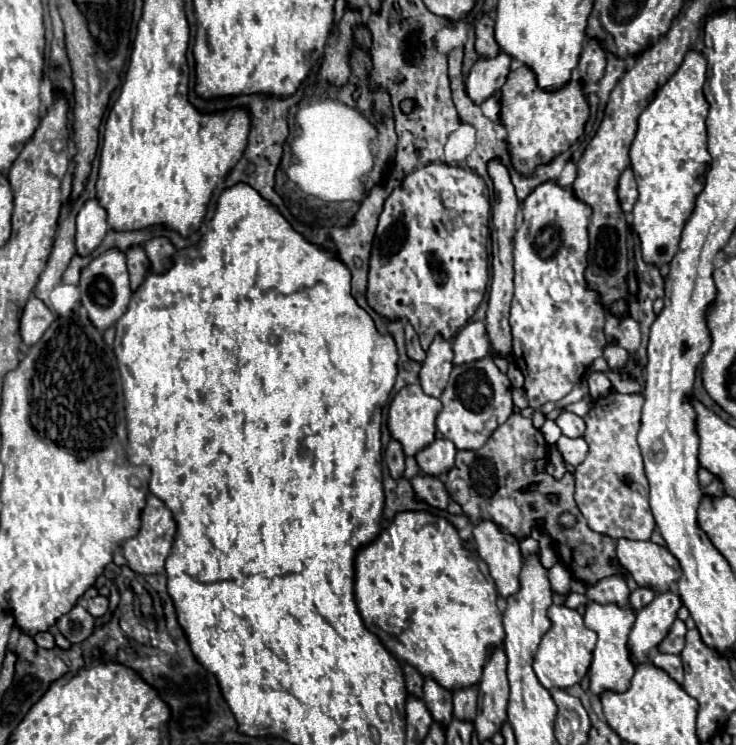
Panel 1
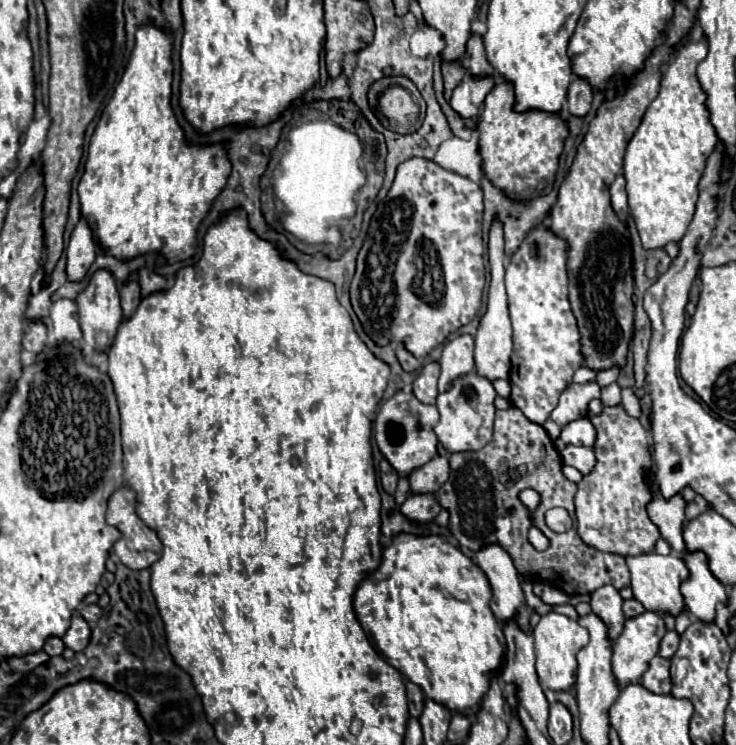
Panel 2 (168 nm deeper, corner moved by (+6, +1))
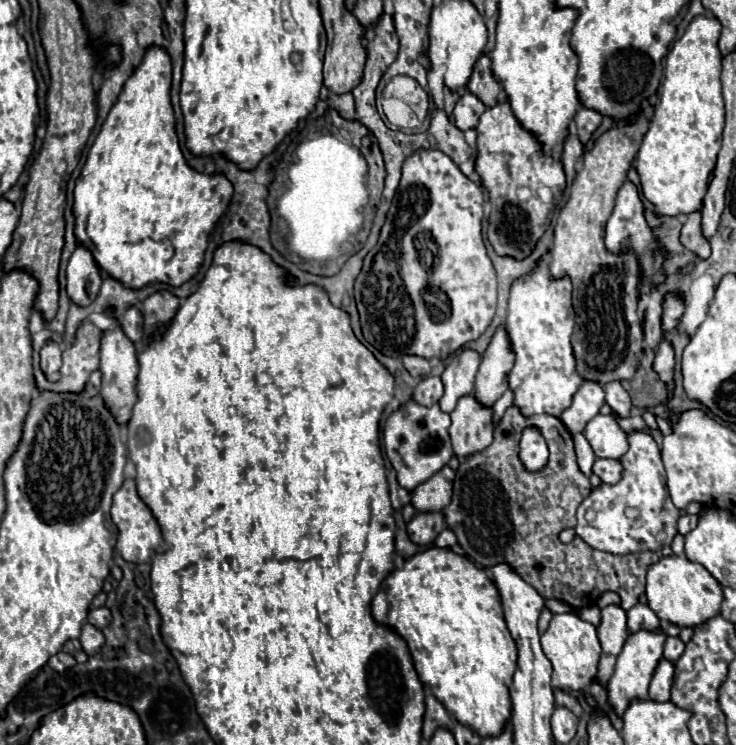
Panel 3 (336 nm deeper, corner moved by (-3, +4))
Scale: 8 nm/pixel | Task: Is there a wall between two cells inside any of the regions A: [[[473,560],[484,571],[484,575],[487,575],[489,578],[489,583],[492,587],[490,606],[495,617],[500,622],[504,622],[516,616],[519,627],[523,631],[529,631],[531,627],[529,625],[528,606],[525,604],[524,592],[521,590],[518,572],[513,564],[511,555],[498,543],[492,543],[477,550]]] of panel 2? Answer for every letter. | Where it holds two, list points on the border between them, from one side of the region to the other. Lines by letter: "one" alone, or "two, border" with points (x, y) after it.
A: one

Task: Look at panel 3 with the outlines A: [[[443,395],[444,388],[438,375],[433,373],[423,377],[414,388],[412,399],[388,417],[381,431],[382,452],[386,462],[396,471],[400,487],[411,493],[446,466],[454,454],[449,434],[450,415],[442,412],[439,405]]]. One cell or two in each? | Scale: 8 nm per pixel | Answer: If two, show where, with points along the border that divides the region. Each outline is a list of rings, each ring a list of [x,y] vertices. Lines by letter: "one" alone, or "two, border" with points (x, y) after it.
A: two, border (412, 399), (424, 405), (438, 403)

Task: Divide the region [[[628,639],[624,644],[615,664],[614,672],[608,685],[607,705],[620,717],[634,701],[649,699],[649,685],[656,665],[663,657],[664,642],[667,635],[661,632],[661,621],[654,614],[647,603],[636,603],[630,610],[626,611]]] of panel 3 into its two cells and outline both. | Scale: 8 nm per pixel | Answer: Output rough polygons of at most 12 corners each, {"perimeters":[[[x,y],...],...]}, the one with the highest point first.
{"perimeters":[[[647,603],[626,611],[629,635],[661,631],[661,621]],[[664,632],[629,635],[608,685],[620,717],[649,699]]]}

